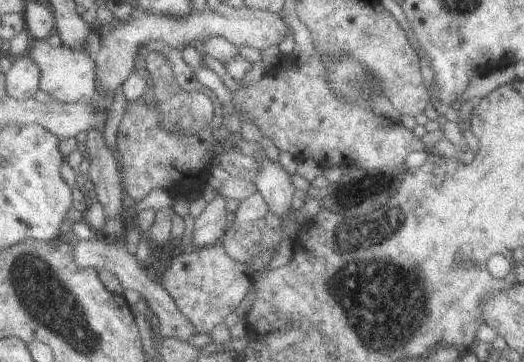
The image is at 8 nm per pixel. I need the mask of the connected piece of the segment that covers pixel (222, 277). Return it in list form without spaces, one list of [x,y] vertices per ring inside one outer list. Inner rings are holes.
[[[209,245],[201,248],[177,249],[169,261],[163,275],[160,287],[171,297],[177,310],[189,319],[198,334],[209,334],[224,318],[233,312],[244,296],[250,292],[253,272],[248,269],[245,261],[230,258],[224,252],[224,245]]]

